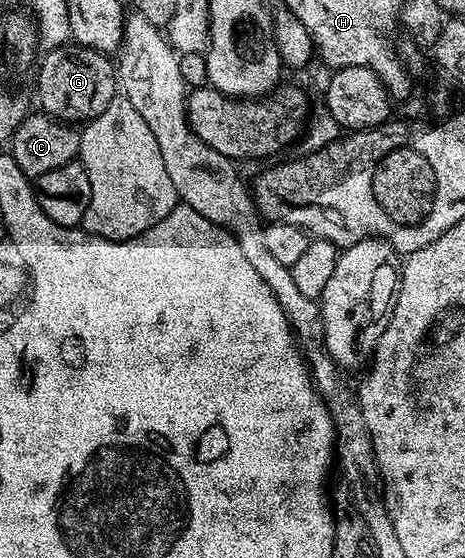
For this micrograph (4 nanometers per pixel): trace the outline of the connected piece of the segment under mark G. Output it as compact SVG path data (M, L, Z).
M78 46L52 48L46 55L44 60L42 57L38 61L39 81L35 84L39 91L39 104L43 107L40 109L46 115L79 126L88 120L96 120L105 106L116 99L117 68L110 55Z

